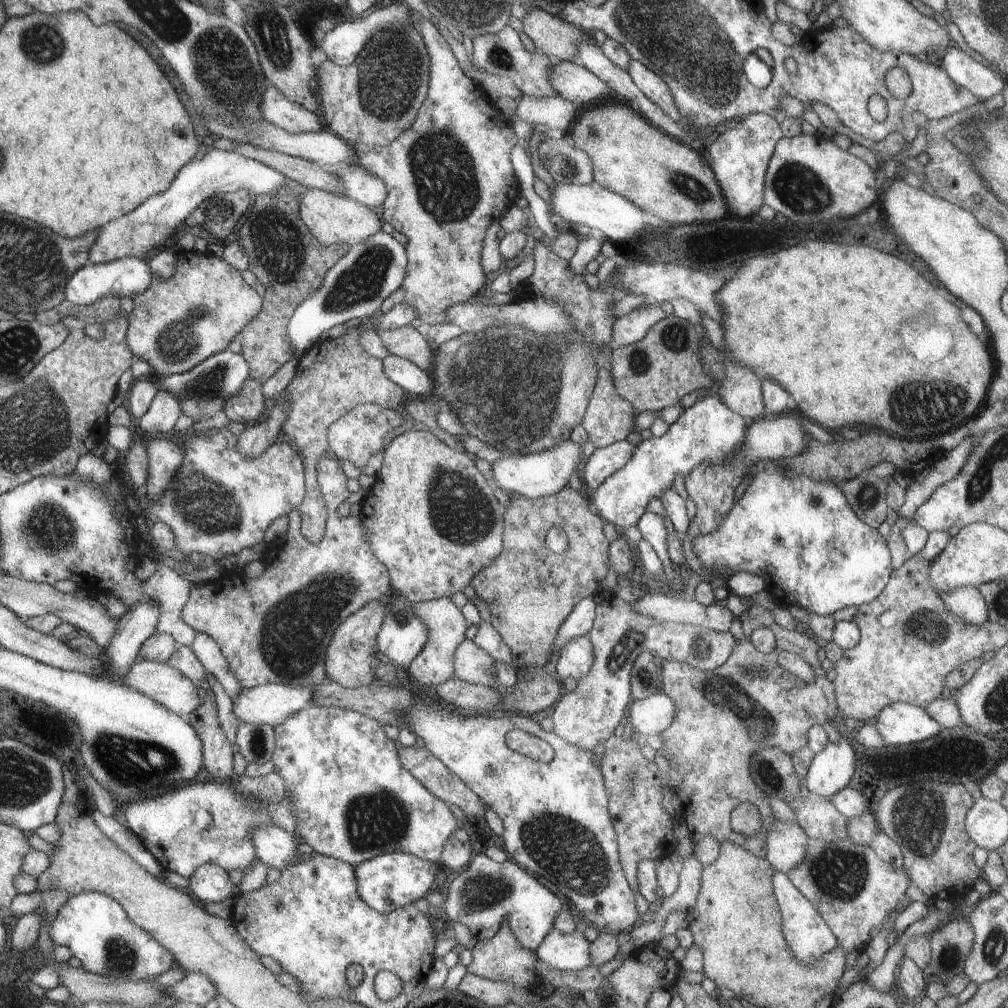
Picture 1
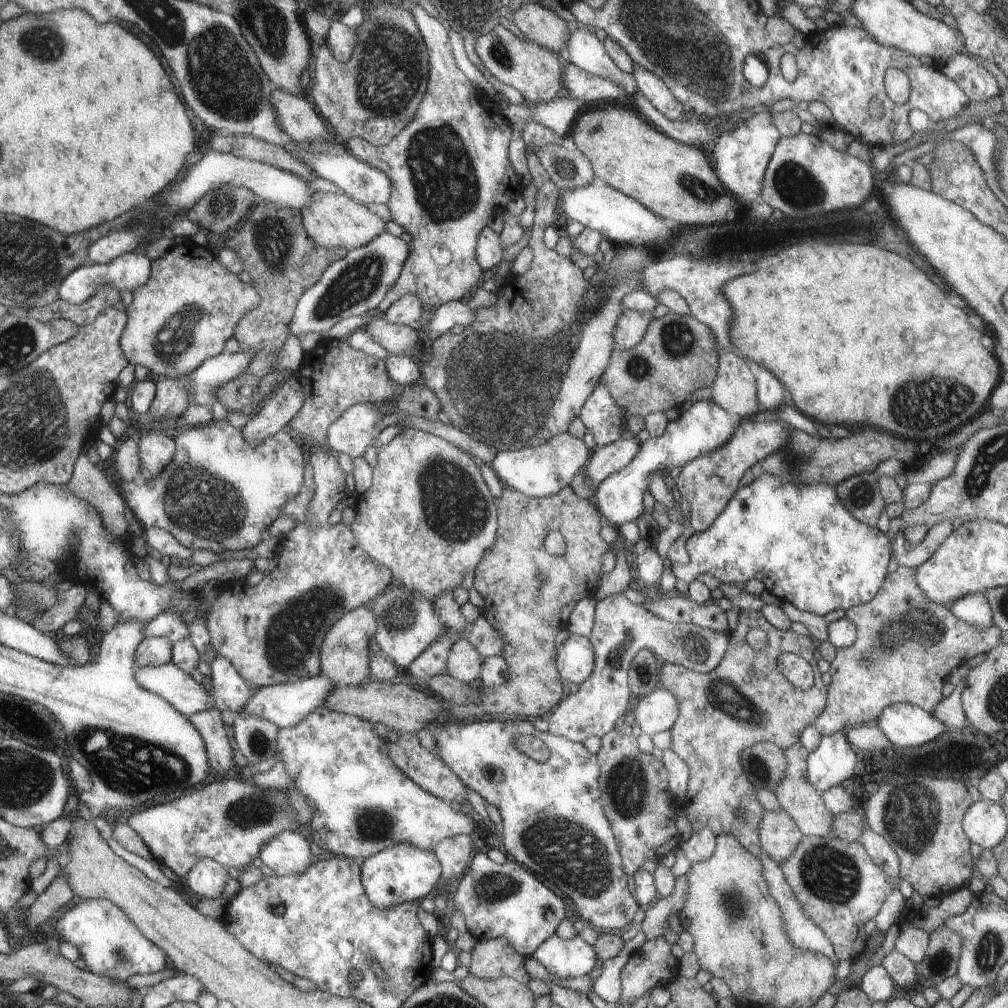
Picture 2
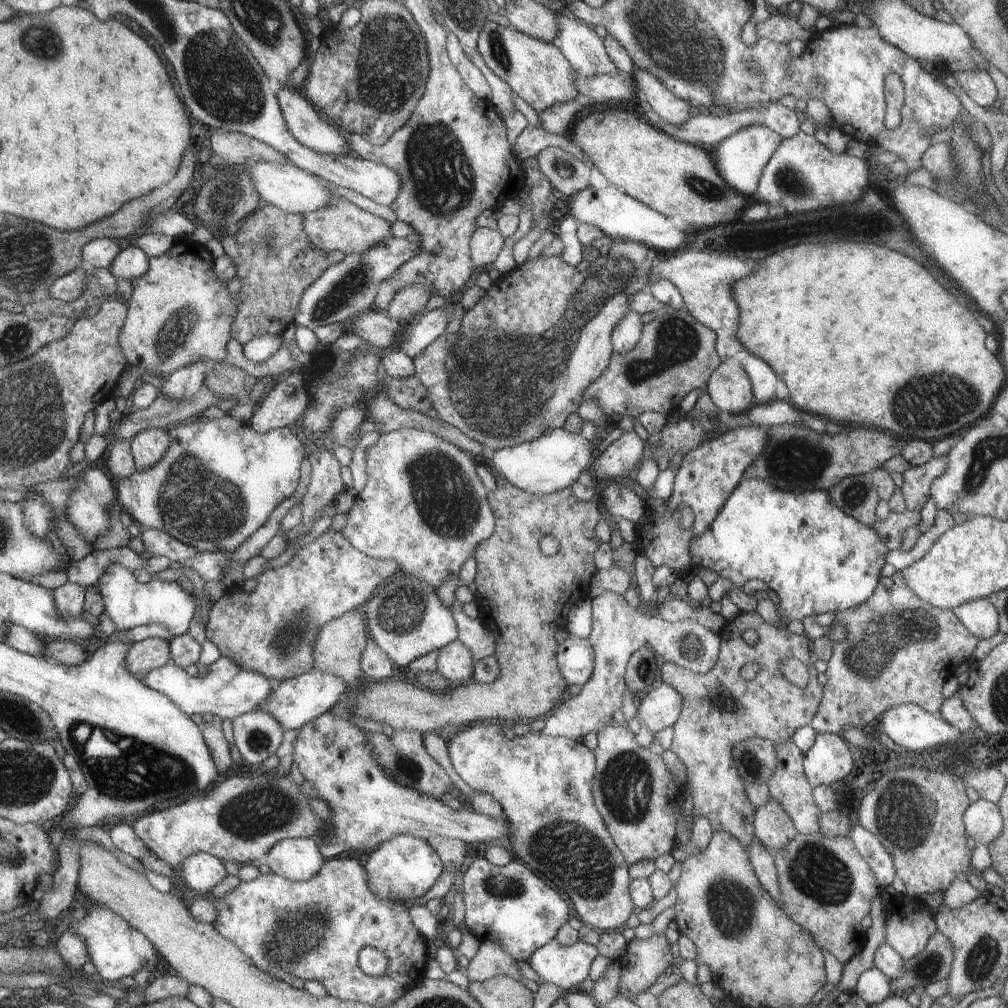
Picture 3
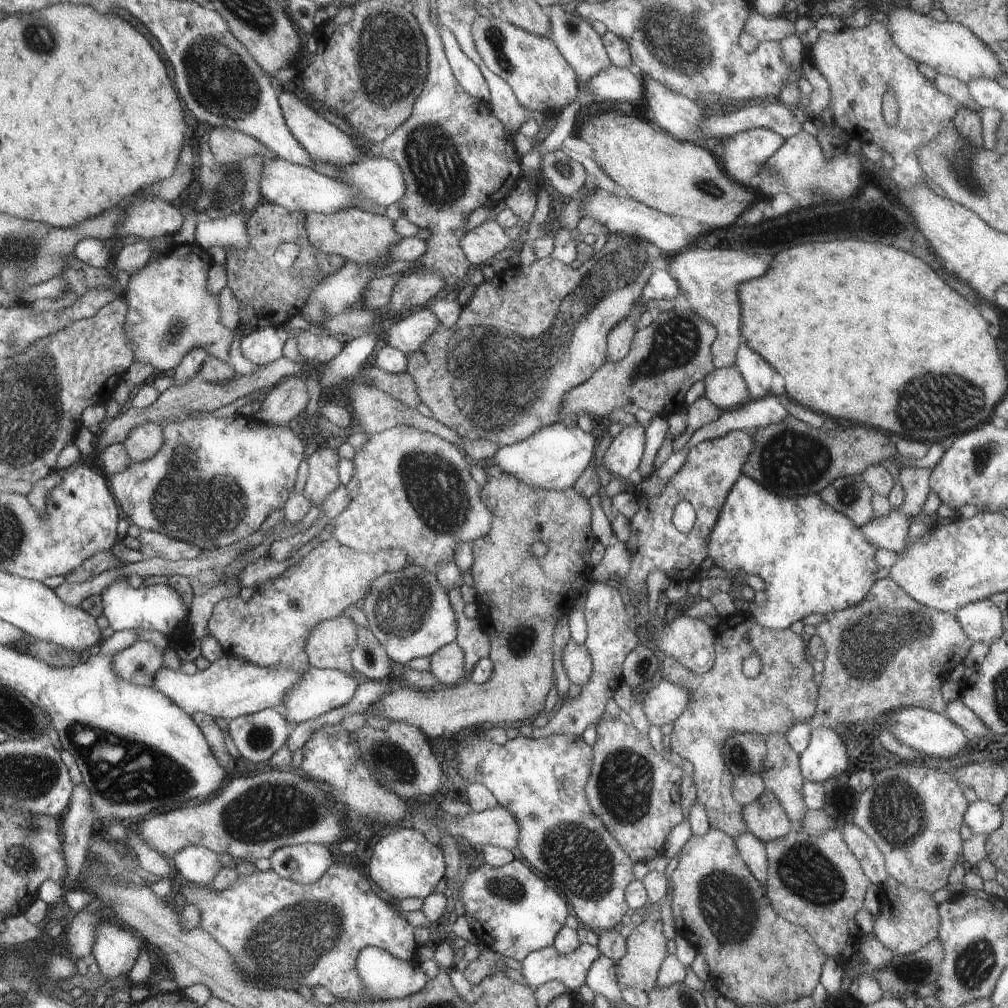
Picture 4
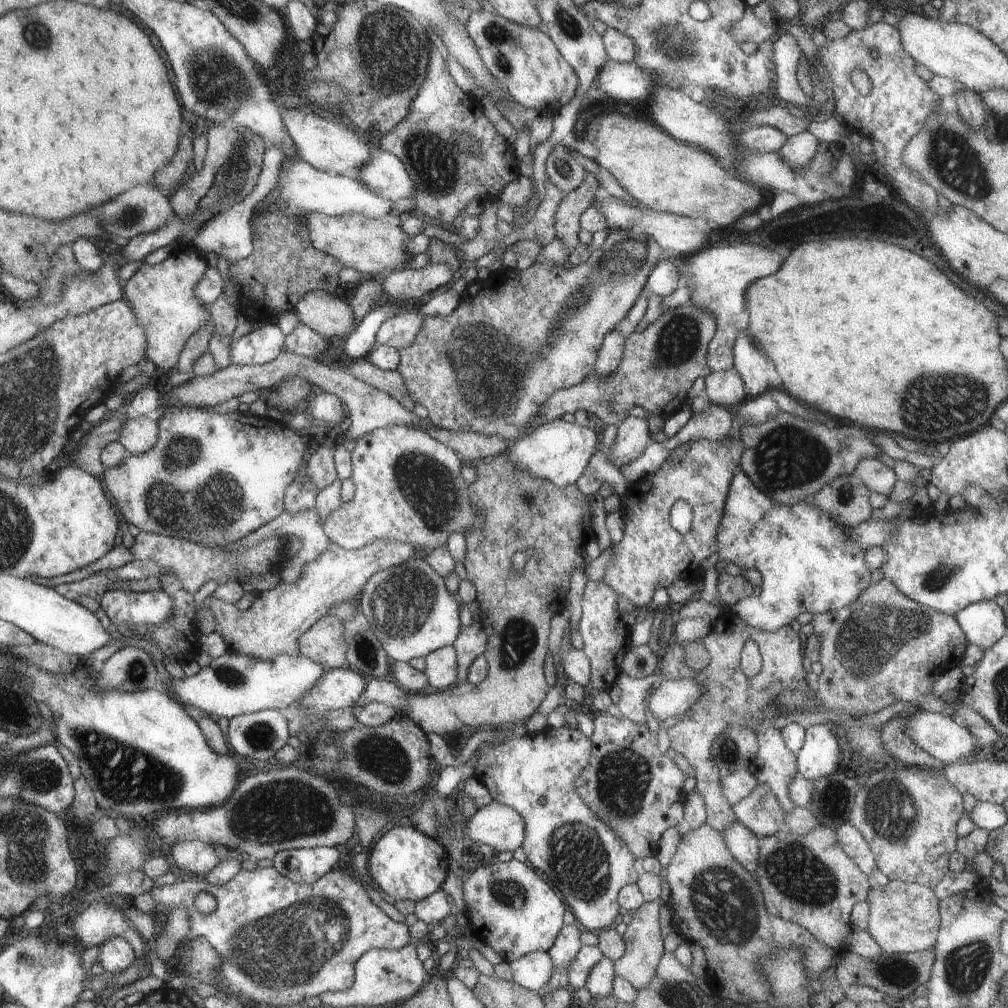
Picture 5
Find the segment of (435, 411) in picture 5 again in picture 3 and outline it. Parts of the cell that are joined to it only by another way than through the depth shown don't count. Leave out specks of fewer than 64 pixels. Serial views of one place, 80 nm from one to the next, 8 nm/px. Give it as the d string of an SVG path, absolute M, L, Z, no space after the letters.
M614 238L609 240L608 246L610 247L608 254L589 262L588 268L583 272L578 272L576 267L566 264L558 256L548 258L548 256L541 255L534 260L527 261L522 266L516 266L512 272L501 275L498 280L494 281L492 286L485 290L484 296L478 303L465 312L461 320L460 331L456 333L442 332L434 342L431 342L420 354L412 358L415 376L426 388L426 396L430 398L432 408L438 412L438 419L458 428L468 438L476 440L490 452L537 440L538 436L542 436L544 432L564 427L568 416L580 410L582 396L585 395L586 388L593 385L594 380L597 380L598 376L602 376L602 372L608 368L614 353L611 339L612 330L631 310L630 296L642 291L649 291L650 270L654 266L654 260L660 259L659 253L655 249L648 248L646 244L640 242Z

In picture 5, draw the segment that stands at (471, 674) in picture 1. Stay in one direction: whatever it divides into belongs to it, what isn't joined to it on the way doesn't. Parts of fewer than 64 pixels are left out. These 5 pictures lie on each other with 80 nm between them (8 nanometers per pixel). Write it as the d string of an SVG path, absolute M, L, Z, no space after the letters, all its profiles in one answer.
M452 645L432 652L424 660L424 676L428 678L429 690L444 690L458 684L456 650Z

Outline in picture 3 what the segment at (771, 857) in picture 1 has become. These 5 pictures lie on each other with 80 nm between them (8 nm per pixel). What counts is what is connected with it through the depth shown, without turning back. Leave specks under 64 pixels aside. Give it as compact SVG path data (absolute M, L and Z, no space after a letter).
M773 799L755 810L753 827L755 838L772 854L798 833L790 816Z

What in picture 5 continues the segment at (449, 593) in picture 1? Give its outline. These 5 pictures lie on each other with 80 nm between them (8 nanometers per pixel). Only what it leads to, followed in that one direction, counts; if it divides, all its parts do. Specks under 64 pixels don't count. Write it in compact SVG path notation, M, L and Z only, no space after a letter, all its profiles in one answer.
M393 425L387 428L376 428L355 440L356 446L351 453L352 475L356 492L348 503L344 503L331 512L323 525L324 533L330 541L344 549L360 549L374 540L394 540L406 542L417 549L417 555L425 554L447 544L454 533L470 532L476 526L484 524L484 514L478 512L468 494L468 484L460 474L462 462L458 454L448 445L434 440L428 432L418 427Z

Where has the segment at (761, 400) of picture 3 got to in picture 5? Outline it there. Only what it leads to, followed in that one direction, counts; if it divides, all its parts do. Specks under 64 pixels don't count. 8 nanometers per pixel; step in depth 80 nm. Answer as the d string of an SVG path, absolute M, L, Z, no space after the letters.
M737 340L733 347L733 370L738 372L742 378L749 397L758 396L770 390L768 379L768 370L766 370L767 360L765 356L748 342L748 340Z

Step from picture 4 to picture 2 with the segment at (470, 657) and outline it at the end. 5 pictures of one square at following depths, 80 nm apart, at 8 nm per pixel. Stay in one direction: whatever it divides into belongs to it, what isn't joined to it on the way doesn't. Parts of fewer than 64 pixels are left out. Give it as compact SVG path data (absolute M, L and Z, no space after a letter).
M480 616L476 622L467 623L465 629L468 632L466 640L478 650L482 658L502 657L502 638L485 617Z

